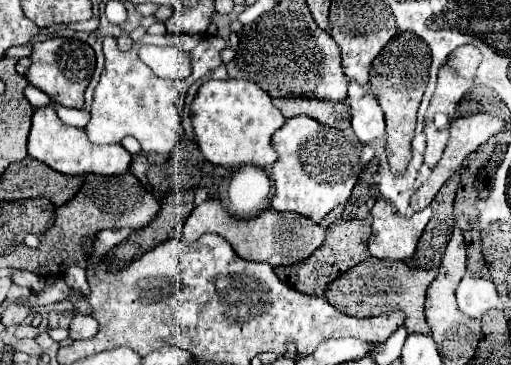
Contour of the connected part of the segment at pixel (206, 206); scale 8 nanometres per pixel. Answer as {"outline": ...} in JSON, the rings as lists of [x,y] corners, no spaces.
{"outline":[[[206,200],[198,204],[186,218],[182,238],[186,242],[194,242],[206,232],[214,232],[226,238],[240,258],[268,262],[272,266],[290,266],[306,260],[326,238],[324,228],[306,216],[298,216],[294,212],[276,212],[268,208],[252,218],[236,218],[228,210],[224,210],[220,200]]]}

